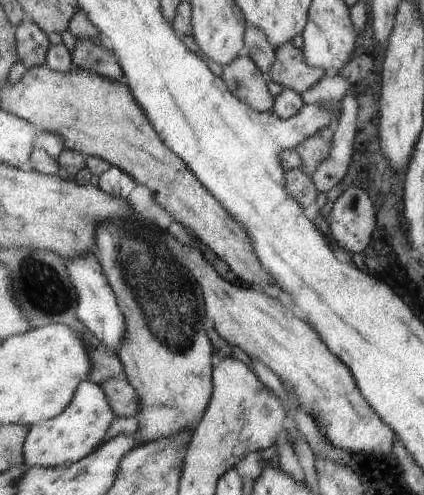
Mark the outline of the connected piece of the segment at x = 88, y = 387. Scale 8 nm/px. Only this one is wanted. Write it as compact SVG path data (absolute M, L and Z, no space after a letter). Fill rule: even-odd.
M85 381L79 387L72 405L62 415L31 428L24 446L27 466L58 469L75 466L96 452L104 442L115 416L114 408L102 386Z

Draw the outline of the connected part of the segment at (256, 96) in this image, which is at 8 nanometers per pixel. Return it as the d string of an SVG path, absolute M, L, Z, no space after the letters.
M247 54L240 55L238 60L223 69L224 80L231 87L232 94L239 95L248 106L260 111L260 114L273 112L274 98L268 92L262 71L253 59L248 58Z

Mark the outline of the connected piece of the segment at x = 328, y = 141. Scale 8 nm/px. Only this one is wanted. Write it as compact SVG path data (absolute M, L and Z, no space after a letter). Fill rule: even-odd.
M326 127L319 130L318 133L308 137L306 141L302 141L296 146L296 152L300 155L299 169L312 176L316 172L316 168L328 158L330 148L332 148L332 139L334 127Z

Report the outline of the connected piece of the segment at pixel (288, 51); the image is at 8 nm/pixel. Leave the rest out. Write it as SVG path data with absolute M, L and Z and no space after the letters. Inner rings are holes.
M293 42L278 46L275 49L276 60L270 68L269 78L284 88L295 90L296 94L303 95L316 86L322 76L326 76L324 70L312 68L304 62L304 52L296 47Z

